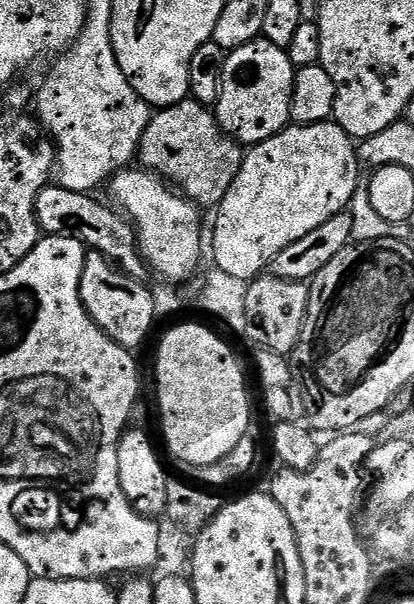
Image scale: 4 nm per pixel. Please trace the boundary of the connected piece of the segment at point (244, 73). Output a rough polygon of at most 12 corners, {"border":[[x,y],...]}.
{"border":[[257,39],[231,50],[214,106],[260,145],[292,121],[297,68]]}

